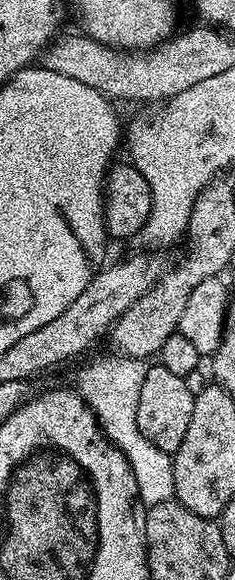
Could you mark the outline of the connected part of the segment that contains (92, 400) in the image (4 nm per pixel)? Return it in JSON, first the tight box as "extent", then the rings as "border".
{"extent":[75,353,175,508],"border":[[[112,353],[89,363],[81,371],[75,384],[76,390],[95,413],[101,431],[125,454],[135,473],[137,496],[146,508],[168,503],[175,496],[175,473],[170,452],[155,449],[151,441],[139,433],[139,421],[135,421],[135,409],[139,405],[139,389],[143,389],[143,377],[147,366],[144,359],[132,359],[129,355]]]}

